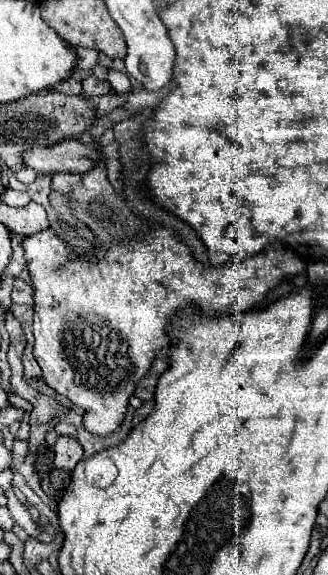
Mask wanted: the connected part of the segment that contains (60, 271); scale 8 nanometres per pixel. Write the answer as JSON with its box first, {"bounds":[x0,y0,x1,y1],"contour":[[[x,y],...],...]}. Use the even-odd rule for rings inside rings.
{"bounds":[23,228,305,436],"contour":[[[51,228],[35,232],[23,240],[23,252],[33,276],[35,290],[35,316],[33,356],[43,370],[45,382],[61,396],[69,398],[83,410],[83,426],[91,434],[109,436],[125,420],[129,398],[133,396],[139,380],[149,372],[155,352],[173,342],[169,334],[171,318],[187,306],[193,306],[201,318],[219,318],[237,312],[249,312],[262,305],[265,296],[277,288],[289,274],[301,274],[305,264],[285,246],[269,246],[267,250],[249,256],[237,266],[201,266],[191,258],[191,250],[173,238],[171,230],[153,230],[147,238],[133,244],[115,244],[111,248],[97,248],[93,256],[75,258],[69,246],[53,234]],[[67,320],[99,320],[83,328],[67,328]]]}

